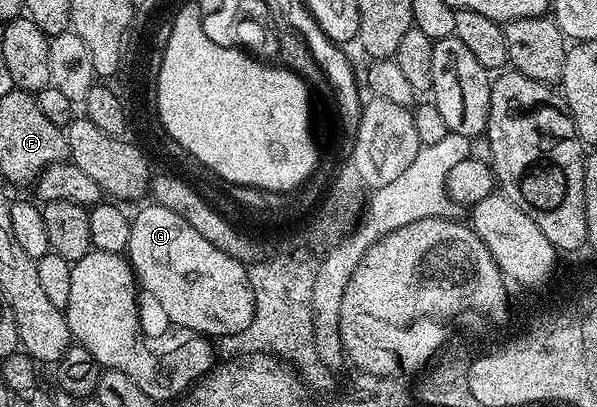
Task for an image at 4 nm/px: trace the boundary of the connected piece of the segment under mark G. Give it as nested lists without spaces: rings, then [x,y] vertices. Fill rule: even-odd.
[[[147,205],[137,215],[131,216],[130,245],[126,258],[132,265],[137,284],[144,287],[156,298],[164,315],[176,327],[185,327],[185,332],[205,337],[219,337],[226,334],[241,333],[250,325],[254,315],[254,293],[248,280],[248,268],[243,262],[218,249],[218,245],[210,245],[190,221],[178,217],[178,213],[170,213],[170,209]]]

